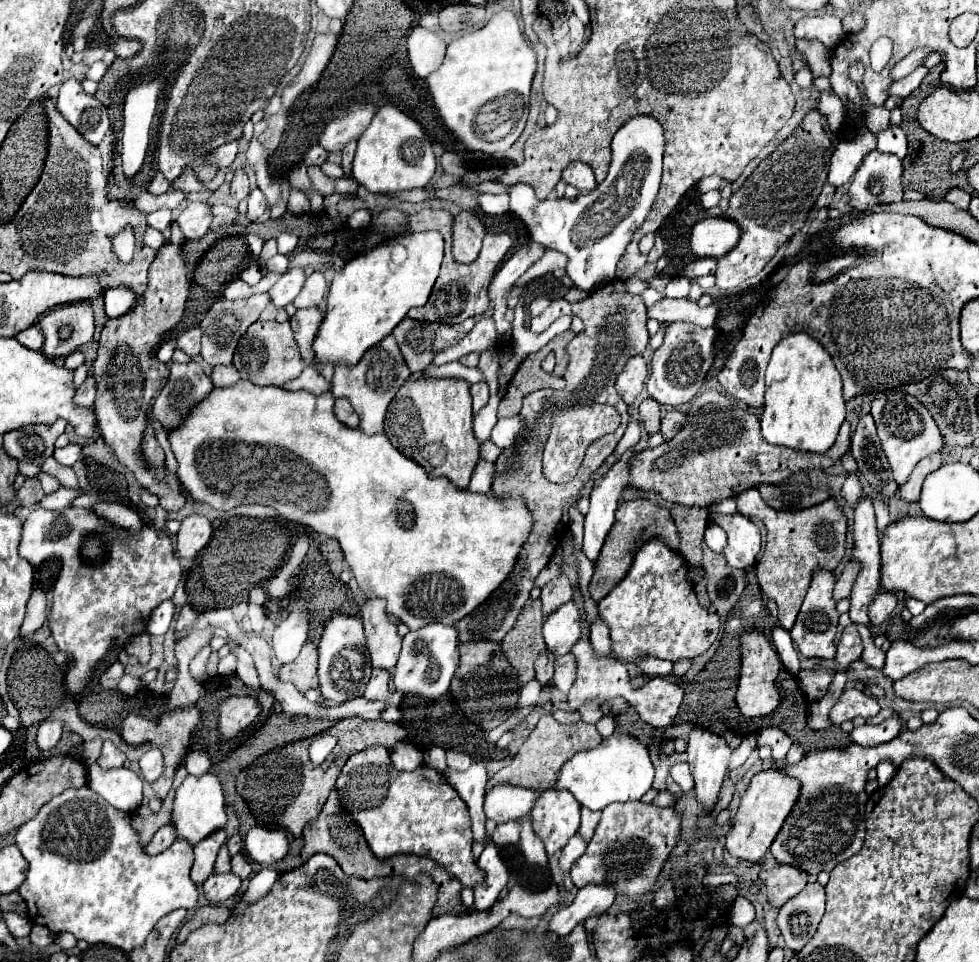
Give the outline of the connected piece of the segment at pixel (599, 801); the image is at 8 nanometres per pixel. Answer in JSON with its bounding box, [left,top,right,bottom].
[554,735,654,811]

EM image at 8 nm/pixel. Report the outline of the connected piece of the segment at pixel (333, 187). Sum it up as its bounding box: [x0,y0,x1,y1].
[308,167,342,197]

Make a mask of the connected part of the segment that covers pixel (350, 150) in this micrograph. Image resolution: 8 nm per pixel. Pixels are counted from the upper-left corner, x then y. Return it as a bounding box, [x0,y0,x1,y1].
[342,141,356,177]

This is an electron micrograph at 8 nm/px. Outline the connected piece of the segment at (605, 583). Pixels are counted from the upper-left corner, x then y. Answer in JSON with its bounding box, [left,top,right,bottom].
[590,499,678,603]

